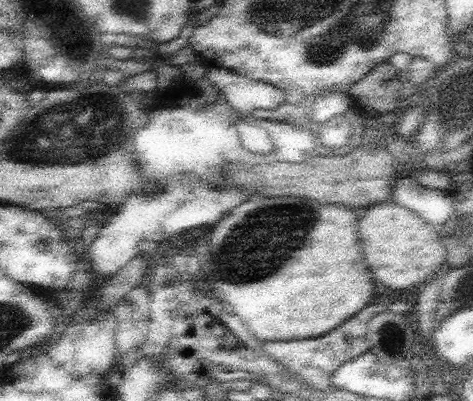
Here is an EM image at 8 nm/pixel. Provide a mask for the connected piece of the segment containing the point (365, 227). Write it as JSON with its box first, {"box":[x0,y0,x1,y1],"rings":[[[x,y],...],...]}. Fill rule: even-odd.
{"box":[358,201,447,289],"rings":[[[386,201],[367,208],[368,213],[360,219],[358,237],[368,259],[370,269],[376,273],[378,281],[392,289],[408,289],[426,281],[436,269],[444,265],[447,250],[443,235],[436,233],[430,223],[420,214]]]}

